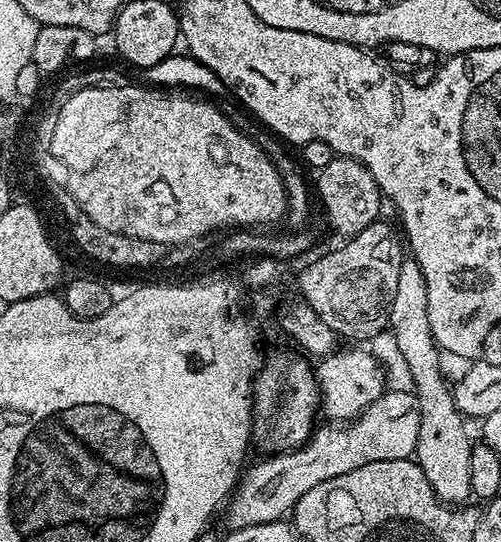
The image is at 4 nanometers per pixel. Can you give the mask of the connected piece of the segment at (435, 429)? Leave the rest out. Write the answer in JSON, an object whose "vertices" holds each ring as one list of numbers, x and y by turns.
{"vertices":[[412,256,402,257,399,288,391,304,387,330,403,355,403,360,407,360,407,368,411,368,413,393,416,394,419,404,421,419,415,460,419,468,423,468,423,476,427,476,427,482,431,484,437,499,446,504,465,504,473,494,471,456,474,443,469,442,469,430,465,427,467,419,455,404,450,383,441,371,441,350,431,332,428,303,423,272]]}

